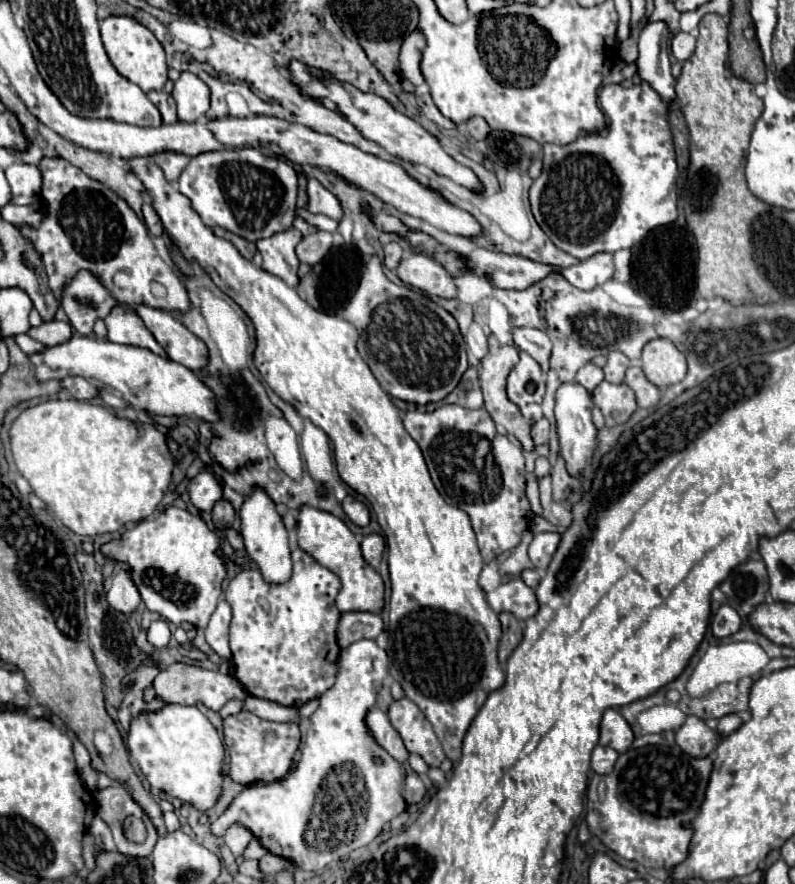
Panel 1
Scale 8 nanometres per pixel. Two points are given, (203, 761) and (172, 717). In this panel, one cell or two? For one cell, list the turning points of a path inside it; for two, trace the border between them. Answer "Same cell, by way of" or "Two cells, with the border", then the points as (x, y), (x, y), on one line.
Same cell, by way of (189, 741)

